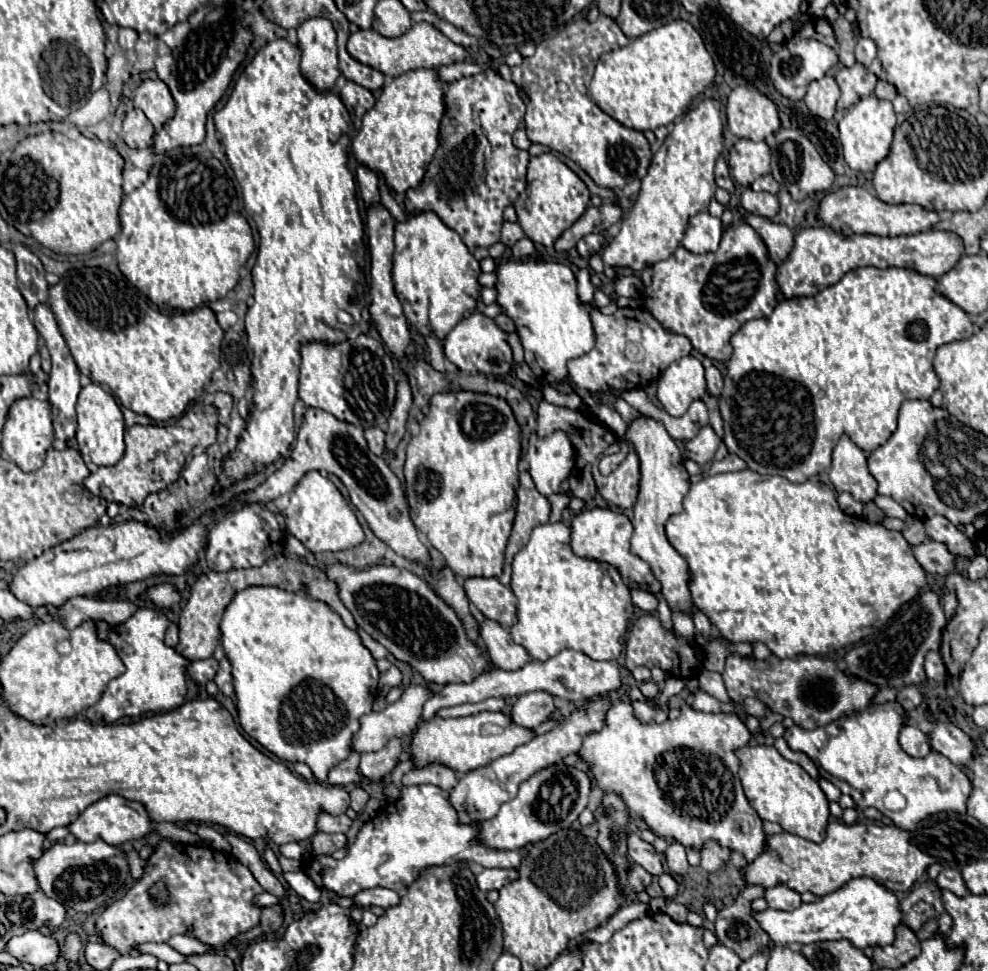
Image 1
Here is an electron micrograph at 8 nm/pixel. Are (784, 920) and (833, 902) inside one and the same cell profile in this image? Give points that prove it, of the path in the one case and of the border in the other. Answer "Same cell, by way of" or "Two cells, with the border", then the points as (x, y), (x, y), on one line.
Same cell, by way of (808, 908)

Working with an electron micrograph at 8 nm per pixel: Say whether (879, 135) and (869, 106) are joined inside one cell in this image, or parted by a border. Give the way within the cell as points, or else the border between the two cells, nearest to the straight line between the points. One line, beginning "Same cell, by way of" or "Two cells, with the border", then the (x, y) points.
Same cell, by way of (873, 129)

